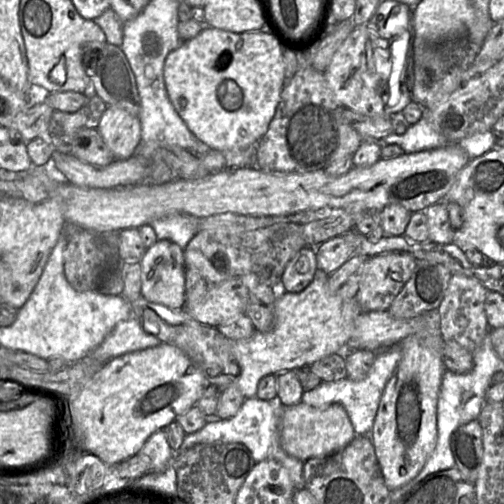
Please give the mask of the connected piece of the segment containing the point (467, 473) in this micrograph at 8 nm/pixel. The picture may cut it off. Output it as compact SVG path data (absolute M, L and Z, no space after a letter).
M478 419L459 426L450 437L455 464L464 479L475 483L483 459L482 428Z

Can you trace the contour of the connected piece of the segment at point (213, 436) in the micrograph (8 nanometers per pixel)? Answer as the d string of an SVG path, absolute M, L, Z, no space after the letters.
M256 397L244 401L239 411L230 418L219 419L216 415L206 416L207 423L198 431L186 434L181 446L175 454L184 453L188 449L204 443L241 443L251 452L256 463L272 459L282 464L289 472L296 490L305 487L303 477L304 462L289 456L280 445L280 423L285 407L276 399L265 401Z

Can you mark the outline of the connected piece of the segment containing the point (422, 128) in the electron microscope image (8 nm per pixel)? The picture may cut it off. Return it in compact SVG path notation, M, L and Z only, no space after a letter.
M425 110L423 118L409 126L403 135L392 133L382 140L374 141L381 142L381 147L383 145L398 145L405 154L436 149L450 144L442 134L432 127Z

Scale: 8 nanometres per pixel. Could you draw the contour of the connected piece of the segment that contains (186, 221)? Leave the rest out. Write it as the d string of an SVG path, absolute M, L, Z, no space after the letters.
M173 214L150 223L158 240L170 240L185 249L198 231L199 218L187 214Z

